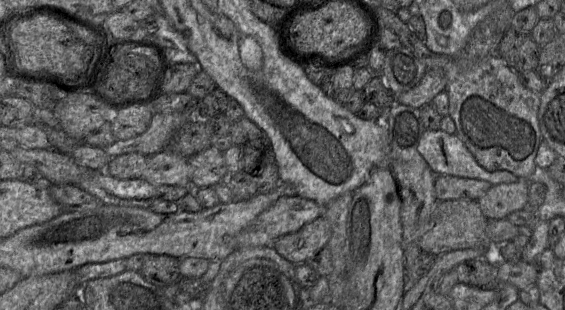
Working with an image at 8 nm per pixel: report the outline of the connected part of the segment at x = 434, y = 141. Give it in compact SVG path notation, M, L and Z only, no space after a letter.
M426 129L417 149L436 175L485 180L492 185L519 180L508 171L486 170L478 164L473 154L456 134L448 134L440 129Z

